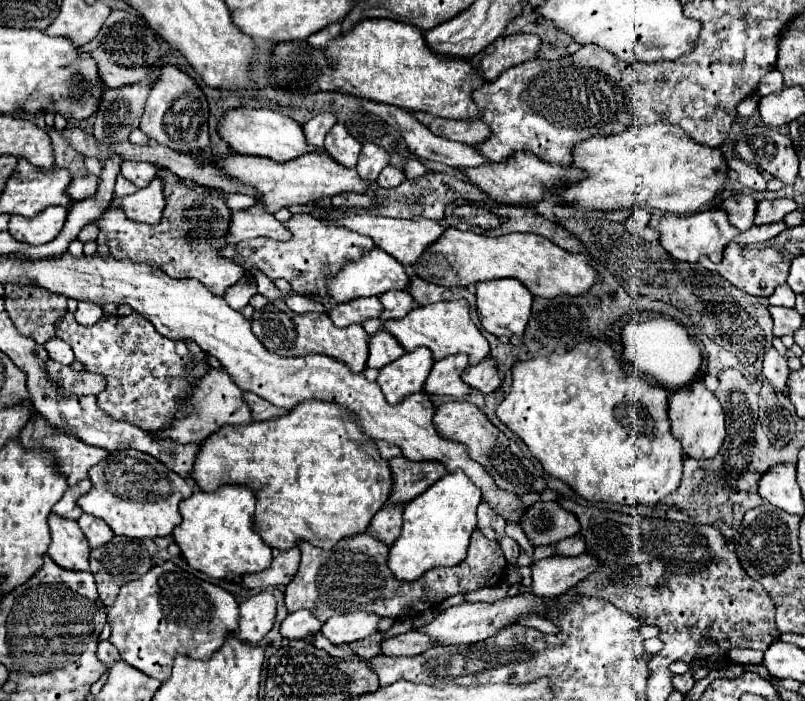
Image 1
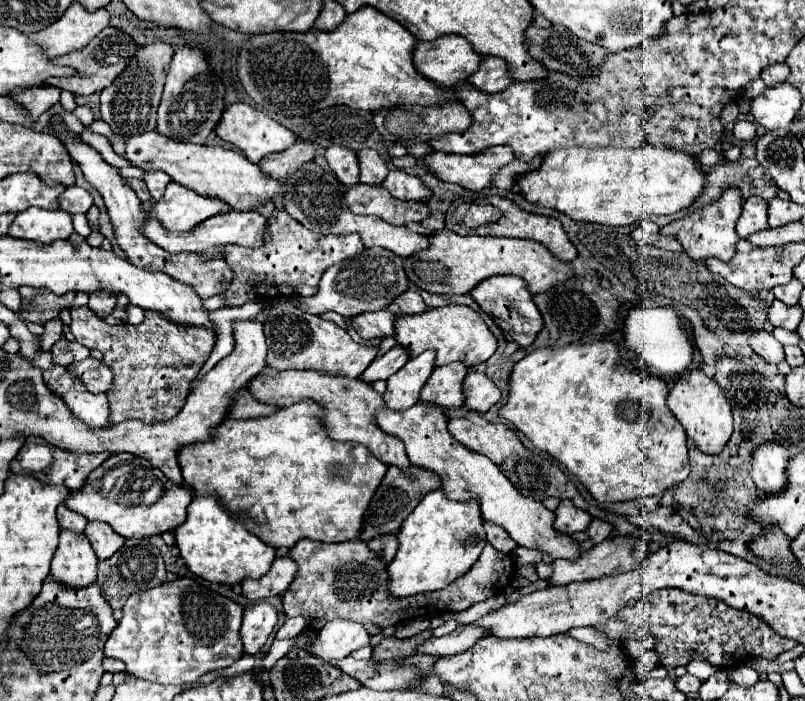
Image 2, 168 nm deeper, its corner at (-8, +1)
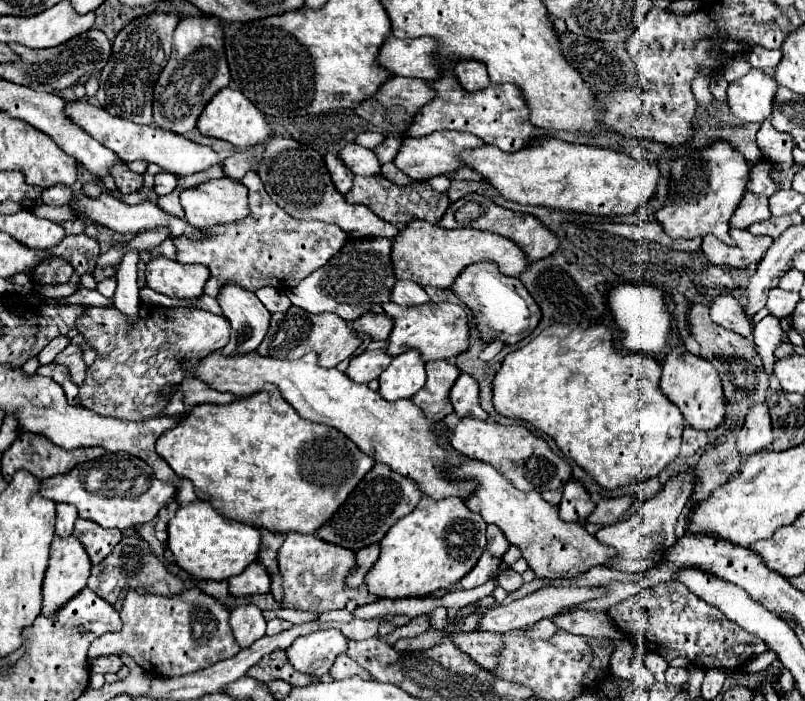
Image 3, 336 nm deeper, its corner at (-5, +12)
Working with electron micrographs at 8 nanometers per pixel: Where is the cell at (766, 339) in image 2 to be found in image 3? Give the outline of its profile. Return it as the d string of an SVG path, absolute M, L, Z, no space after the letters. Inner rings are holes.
M721 294L713 302L711 320L723 328L729 328L729 330L753 340L753 324L745 316L745 308L731 294Z

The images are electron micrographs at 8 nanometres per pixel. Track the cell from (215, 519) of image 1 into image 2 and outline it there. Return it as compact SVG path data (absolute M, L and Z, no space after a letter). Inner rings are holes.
M196 495L188 507L186 521L174 531L176 547L186 567L212 583L242 583L244 579L262 577L272 561L276 559L276 551L260 541L256 535L248 533L244 525L230 517L230 513L218 503L216 497L200 497Z

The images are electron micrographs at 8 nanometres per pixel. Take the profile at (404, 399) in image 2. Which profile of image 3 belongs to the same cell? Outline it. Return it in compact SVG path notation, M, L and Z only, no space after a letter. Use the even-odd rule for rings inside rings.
M409 350L393 358L379 376L379 394L385 400L411 398L425 386L425 362L417 350Z

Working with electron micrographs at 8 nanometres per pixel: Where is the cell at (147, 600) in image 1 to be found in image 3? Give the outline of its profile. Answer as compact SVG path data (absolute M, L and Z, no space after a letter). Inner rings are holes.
M131 588L121 608L123 628L99 636L89 648L89 658L127 654L149 676L185 676L213 666L213 662L233 658L241 650L229 626L229 614L231 610L225 604L197 588L173 596L139 594Z

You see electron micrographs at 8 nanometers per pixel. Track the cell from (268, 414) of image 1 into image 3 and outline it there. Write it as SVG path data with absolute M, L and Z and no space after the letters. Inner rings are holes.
M195 376L193 378L185 378L179 386L179 390L185 392L185 406L193 408L193 406L199 406L199 404L231 404L237 400L235 394L231 392L219 392L219 390L213 390L207 382L203 380L197 380Z

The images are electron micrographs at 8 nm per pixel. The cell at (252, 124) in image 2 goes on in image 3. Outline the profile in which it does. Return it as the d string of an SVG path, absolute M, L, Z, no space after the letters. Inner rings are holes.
M223 88L221 92L217 92L217 96L213 96L213 100L205 106L201 120L197 122L197 130L201 134L227 140L237 148L249 148L255 144L263 144L263 142L267 142L267 138L273 136L269 122L255 108L255 104L249 102L239 90L231 90L231 88Z

